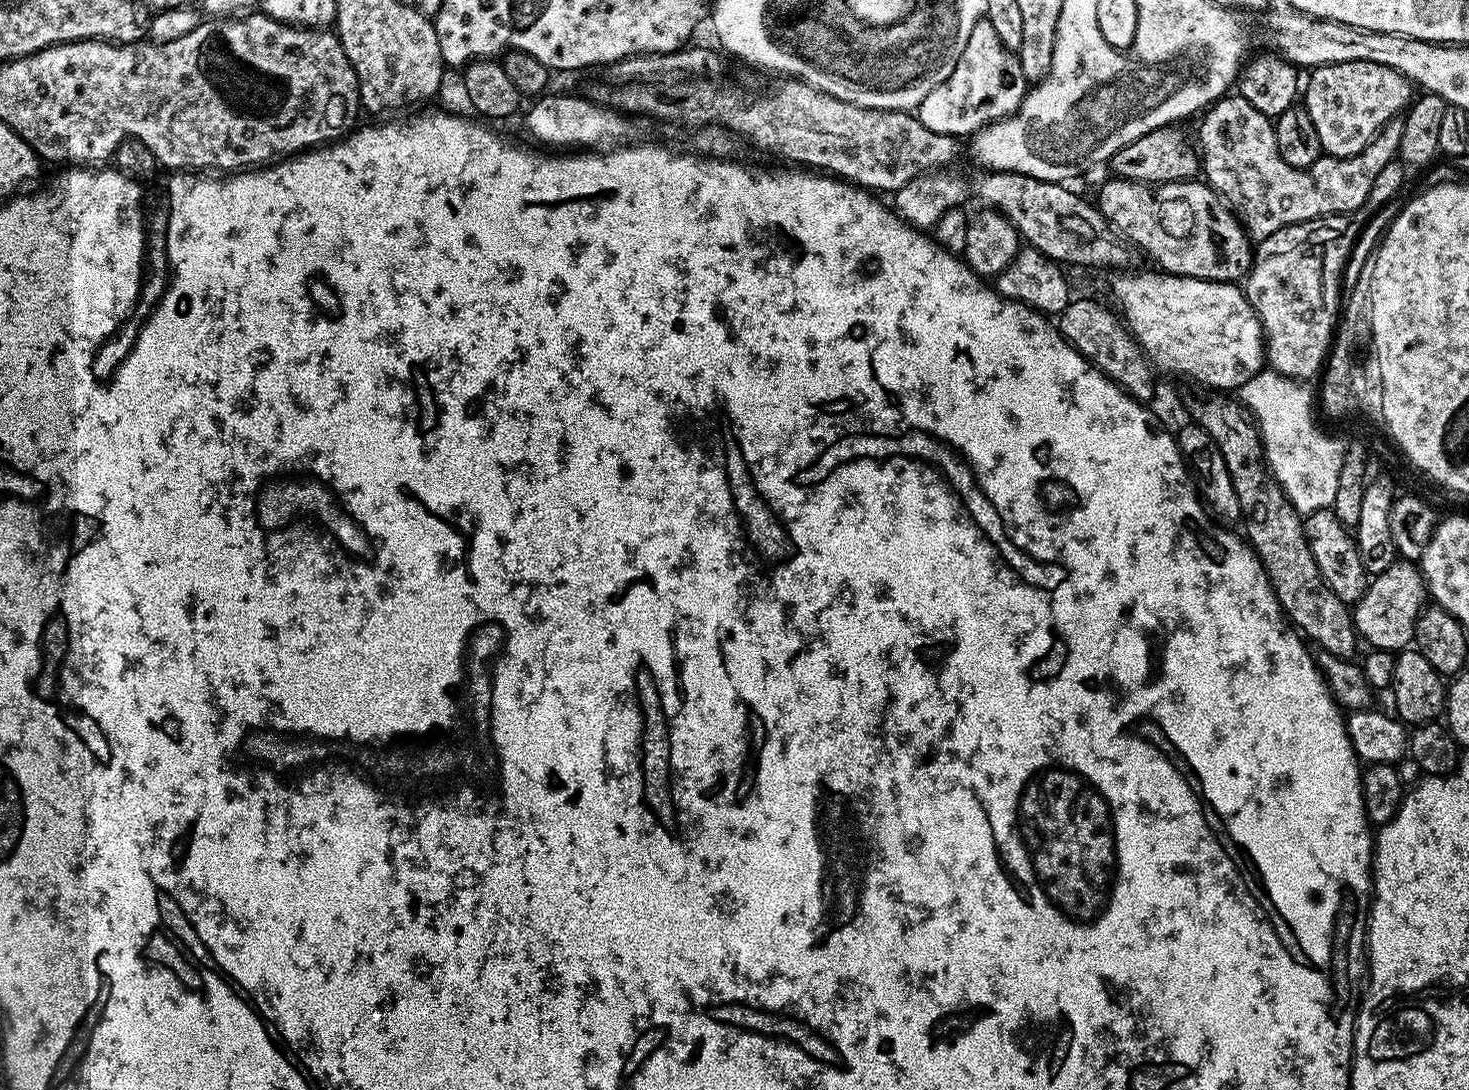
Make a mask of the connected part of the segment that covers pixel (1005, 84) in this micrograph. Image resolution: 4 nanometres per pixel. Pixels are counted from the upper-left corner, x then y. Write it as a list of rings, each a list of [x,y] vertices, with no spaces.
[[[985,18],[977,22],[974,30],[970,30],[966,50],[962,50],[962,58],[958,58],[954,74],[950,74],[942,86],[930,90],[926,98],[922,98],[918,115],[926,130],[968,138],[995,120],[1005,120],[1016,112],[1025,91],[1026,81],[1019,55],[1002,46],[1002,38],[998,38],[994,26],[990,26]]]

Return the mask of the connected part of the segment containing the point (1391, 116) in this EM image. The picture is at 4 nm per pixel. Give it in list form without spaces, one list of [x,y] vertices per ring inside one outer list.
[[[1378,62],[1323,64],[1321,68],[1311,69],[1309,76],[1312,77],[1306,80],[1306,87],[1302,92],[1302,106],[1310,114],[1314,130],[1318,130],[1321,149],[1329,156],[1353,156],[1361,152],[1391,120],[1397,119],[1414,99],[1412,81],[1398,74],[1398,70],[1390,70],[1390,66],[1378,66]]]

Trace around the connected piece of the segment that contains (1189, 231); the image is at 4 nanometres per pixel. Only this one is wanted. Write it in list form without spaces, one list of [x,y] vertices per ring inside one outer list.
[[[1193,178],[1155,188],[1138,180],[1111,179],[1094,196],[1096,207],[1123,239],[1156,263],[1157,269],[1172,276],[1225,282],[1240,282],[1247,277],[1253,241],[1235,211],[1207,183]]]

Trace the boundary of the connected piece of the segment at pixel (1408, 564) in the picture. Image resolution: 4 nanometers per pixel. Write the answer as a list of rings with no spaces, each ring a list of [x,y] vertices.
[[[1397,559],[1382,574],[1372,576],[1360,599],[1351,609],[1361,641],[1369,640],[1376,650],[1395,653],[1413,643],[1416,626],[1426,604],[1426,585],[1419,567],[1411,559]]]

